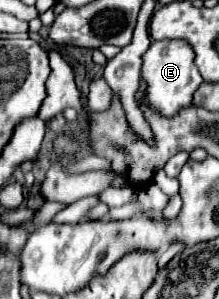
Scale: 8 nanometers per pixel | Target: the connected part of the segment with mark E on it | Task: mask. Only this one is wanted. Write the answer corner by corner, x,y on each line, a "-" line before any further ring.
153,41
143,55
141,67
141,79
145,81
143,103
165,117
173,117
175,113
179,113
179,109
189,107
193,93
203,83
203,77
199,75
193,57
195,53
185,41

